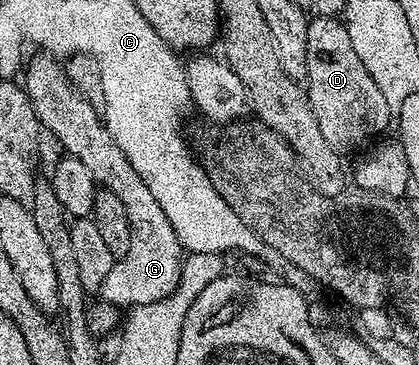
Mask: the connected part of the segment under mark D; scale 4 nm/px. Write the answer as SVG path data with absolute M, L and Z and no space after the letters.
M312 16L308 20L305 63L307 101L313 107L313 115L317 115L317 127L321 127L325 143L329 143L335 153L348 155L358 145L366 146L383 133L382 129L390 121L392 124L393 111L385 103L385 95L381 95L369 71L365 71L365 63L357 59L357 51L353 51L346 24L339 17Z

